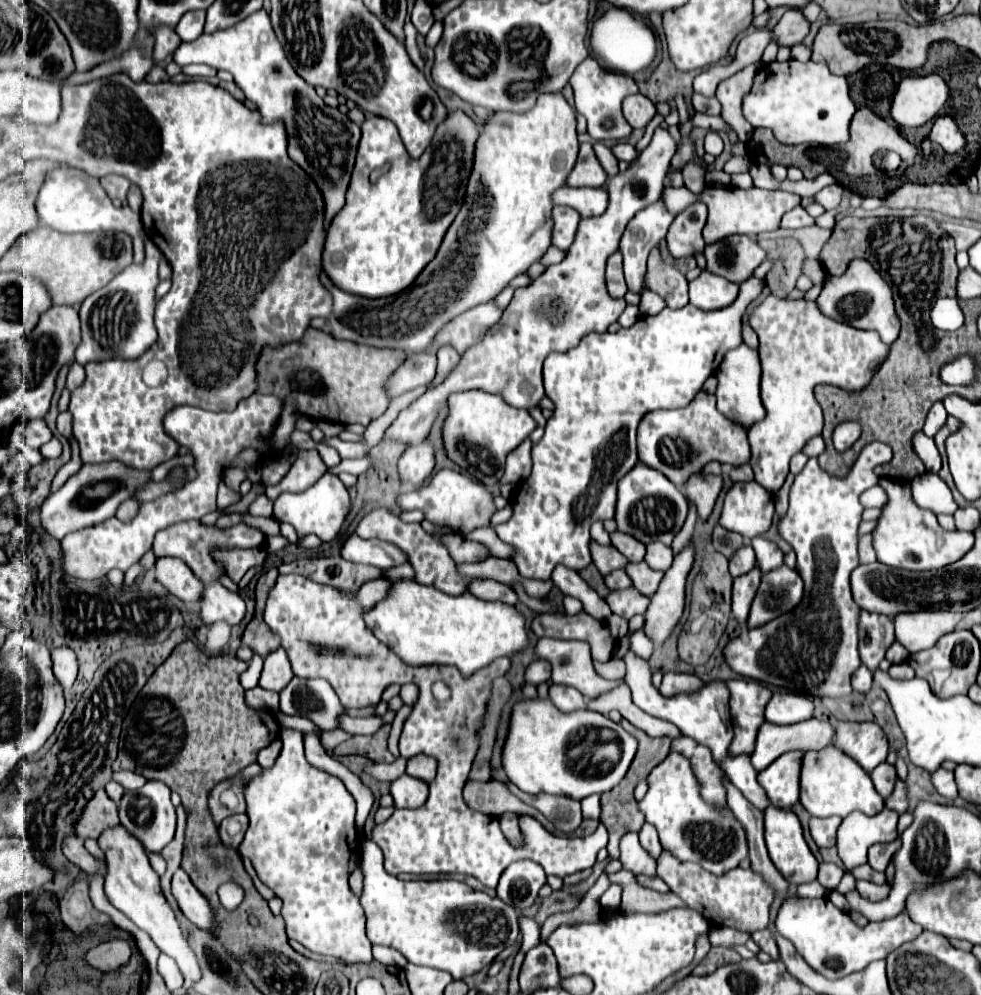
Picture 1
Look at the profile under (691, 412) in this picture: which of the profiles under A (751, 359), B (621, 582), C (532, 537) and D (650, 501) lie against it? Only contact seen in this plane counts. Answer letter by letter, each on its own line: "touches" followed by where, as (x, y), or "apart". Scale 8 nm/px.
A: touches (726, 415)
B: apart
C: touches (659, 409)
D: touches (660, 472)

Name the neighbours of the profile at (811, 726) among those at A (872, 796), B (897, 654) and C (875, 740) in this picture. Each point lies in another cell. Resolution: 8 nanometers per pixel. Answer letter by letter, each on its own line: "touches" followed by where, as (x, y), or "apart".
A: touches (819, 749)
B: apart
C: touches (833, 733)

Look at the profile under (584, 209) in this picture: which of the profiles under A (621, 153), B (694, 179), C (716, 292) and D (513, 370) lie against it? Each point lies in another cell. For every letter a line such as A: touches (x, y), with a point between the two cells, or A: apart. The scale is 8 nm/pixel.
A: apart
B: apart
C: apart
D: touches (603, 211)

